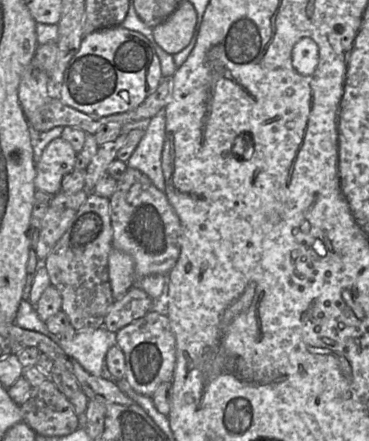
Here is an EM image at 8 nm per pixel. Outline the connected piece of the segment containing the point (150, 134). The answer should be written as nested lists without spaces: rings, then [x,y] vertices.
[[[164,114],[153,116],[147,122],[141,141],[126,162],[129,168],[137,169],[145,174],[160,190],[164,190],[161,159],[165,142],[165,125]]]

